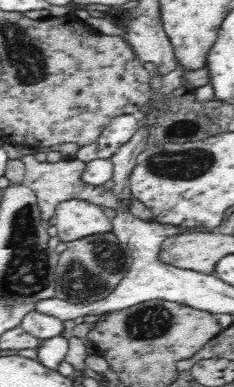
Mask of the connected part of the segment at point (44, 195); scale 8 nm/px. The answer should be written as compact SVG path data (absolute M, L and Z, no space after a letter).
M29 155L21 160L25 164L23 183L35 192L41 219L49 224L53 222L57 204L73 198L93 202L101 207L112 207L115 209L117 205L116 197L112 191L104 191L100 186L93 187L82 182L82 173L86 163L79 158L63 159L58 162L39 162L35 160L35 156Z

